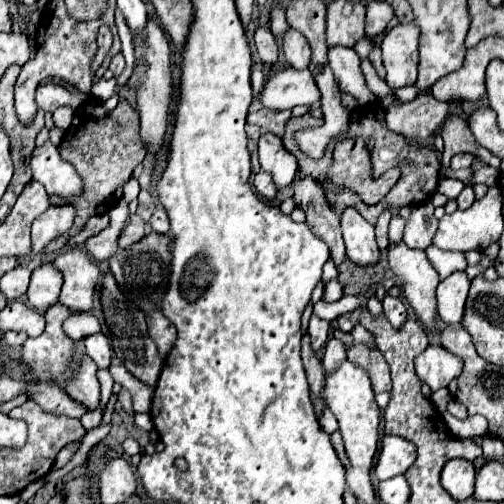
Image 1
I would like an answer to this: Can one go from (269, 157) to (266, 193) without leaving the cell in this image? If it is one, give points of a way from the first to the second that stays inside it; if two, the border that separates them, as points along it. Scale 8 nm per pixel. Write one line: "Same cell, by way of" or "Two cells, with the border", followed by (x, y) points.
Two cells, with the border (261, 169), (264, 172), (270, 174), (270, 176), (272, 176), (274, 184), (277, 186), (277, 189), (279, 190)

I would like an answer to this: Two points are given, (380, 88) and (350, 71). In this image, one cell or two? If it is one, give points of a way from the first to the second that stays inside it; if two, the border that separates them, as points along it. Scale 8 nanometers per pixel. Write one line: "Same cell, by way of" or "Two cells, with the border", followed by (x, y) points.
Two cells, with the border (361, 59), (362, 72), (366, 77), (367, 85), (378, 98)

